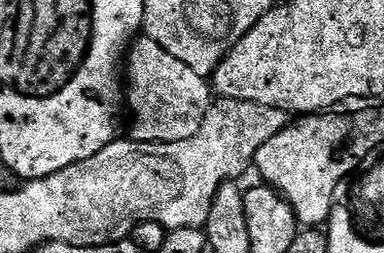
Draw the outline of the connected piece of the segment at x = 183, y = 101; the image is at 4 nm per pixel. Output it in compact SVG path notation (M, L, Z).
M140 36L126 54L126 110L132 113L133 142L177 142L196 134L202 111L209 105L205 75L186 68L153 38Z

